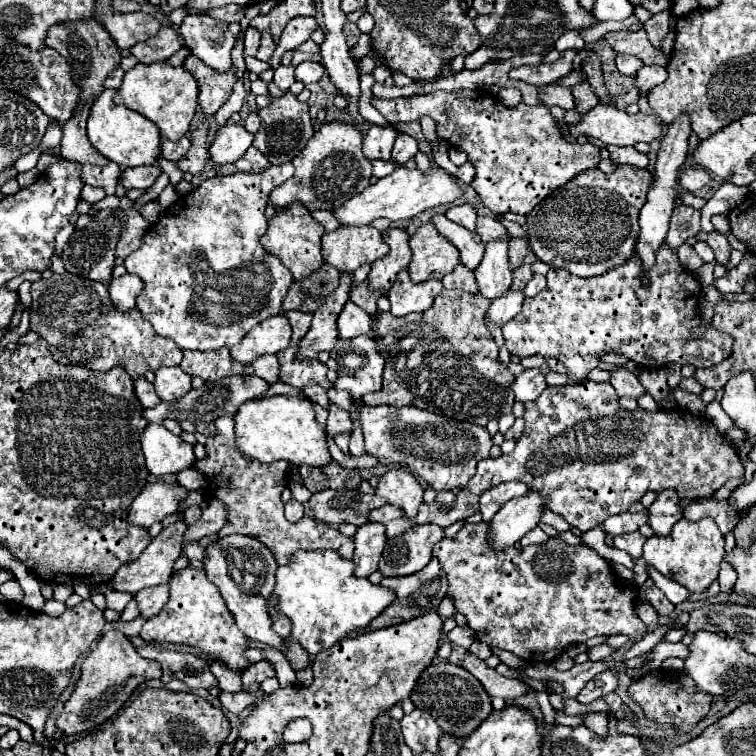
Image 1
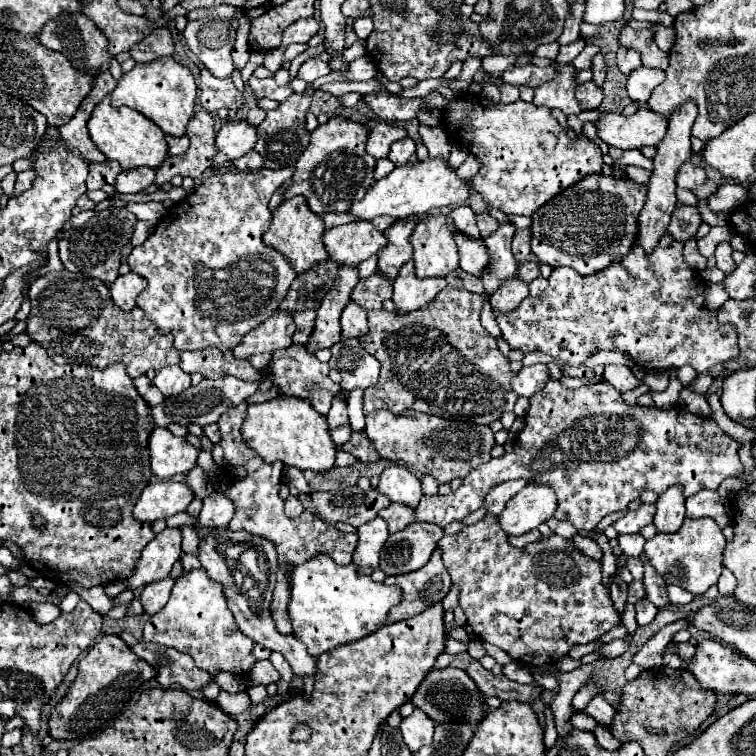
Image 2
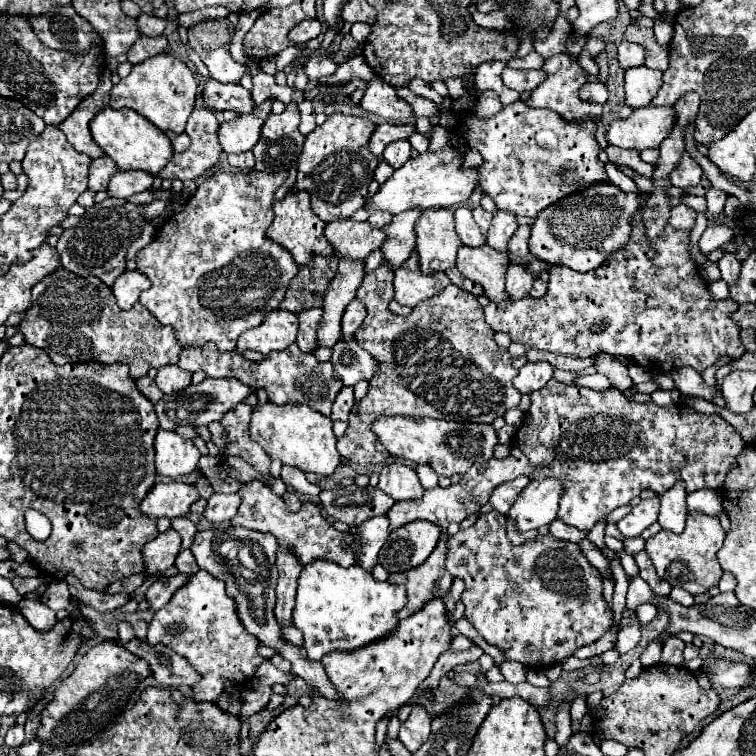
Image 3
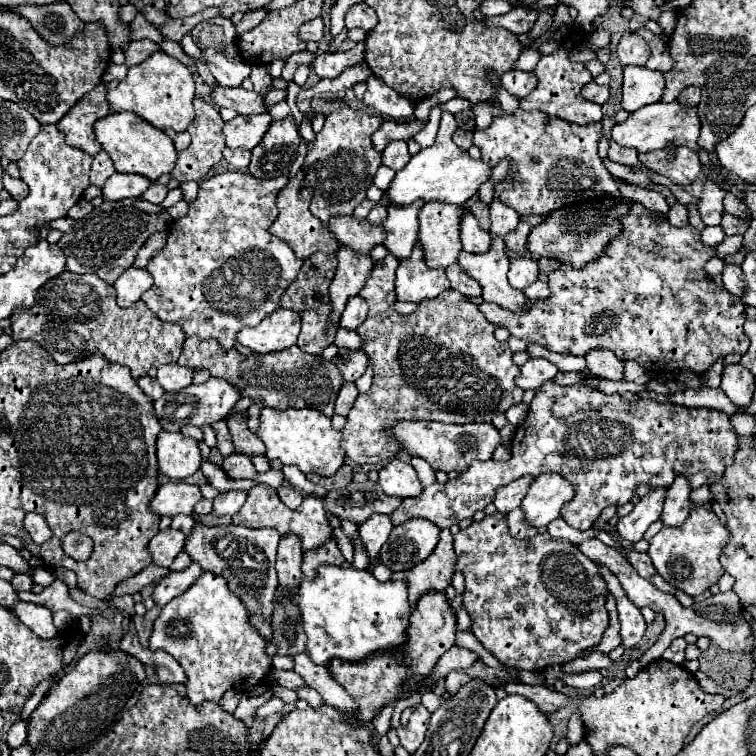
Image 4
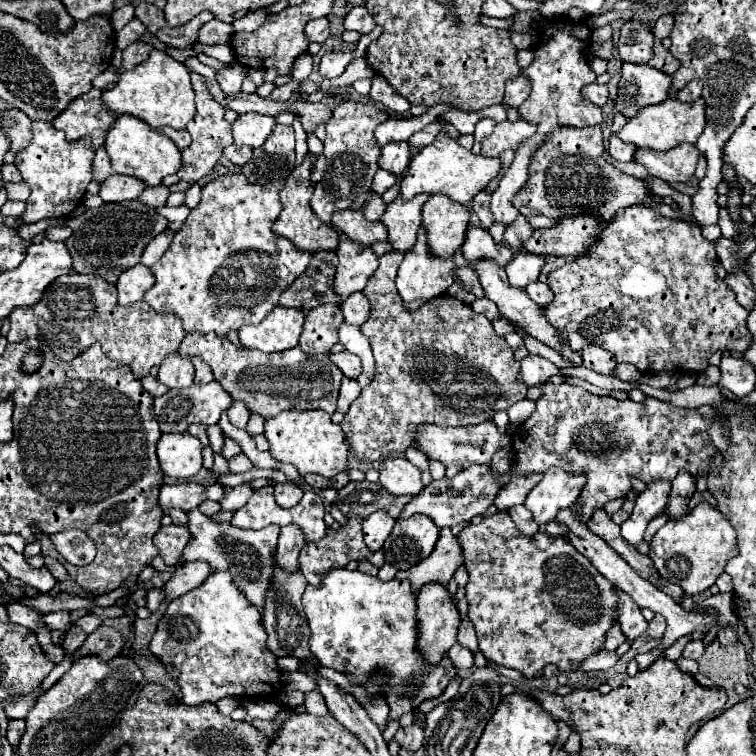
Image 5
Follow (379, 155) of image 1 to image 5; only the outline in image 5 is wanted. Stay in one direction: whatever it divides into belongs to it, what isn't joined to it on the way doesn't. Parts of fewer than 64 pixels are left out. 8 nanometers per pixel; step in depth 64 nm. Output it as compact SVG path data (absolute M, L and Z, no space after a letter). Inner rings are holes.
M437 104L418 118L388 118L384 124L380 124L376 128L376 132L374 132L376 142L380 144L380 148L384 148L388 142L408 140L414 132L418 132L418 130L426 128L428 124L432 124L436 120L436 116L440 116L451 109L453 109L451 105Z

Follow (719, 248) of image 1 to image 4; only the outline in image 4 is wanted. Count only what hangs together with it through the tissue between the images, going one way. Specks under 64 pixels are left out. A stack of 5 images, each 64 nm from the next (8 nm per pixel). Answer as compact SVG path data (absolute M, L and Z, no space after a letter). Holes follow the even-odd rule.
M724 262L722 282L724 282L724 288L726 288L728 292L732 292L734 296L740 296L740 294L742 294L742 288L744 288L744 274L742 274L742 268L740 268L738 264Z

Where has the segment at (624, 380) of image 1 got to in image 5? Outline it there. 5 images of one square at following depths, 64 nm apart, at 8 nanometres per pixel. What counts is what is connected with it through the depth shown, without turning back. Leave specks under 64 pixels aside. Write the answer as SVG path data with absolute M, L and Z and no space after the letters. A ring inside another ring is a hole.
M594 344L586 346L582 350L582 364L586 368L602 374L602 376L616 378L616 366L618 366L618 362L612 356L612 352L608 352L608 350L600 348L600 346L594 346Z

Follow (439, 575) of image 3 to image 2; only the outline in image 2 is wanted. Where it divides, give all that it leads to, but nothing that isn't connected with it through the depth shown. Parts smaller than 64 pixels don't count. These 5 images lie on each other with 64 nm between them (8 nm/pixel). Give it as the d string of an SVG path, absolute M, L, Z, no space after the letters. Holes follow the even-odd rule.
M436 550L426 566L402 576L386 576L384 584L402 588L402 600L388 612L386 624L412 618L432 604L438 604L450 590L450 576L442 564L440 550Z

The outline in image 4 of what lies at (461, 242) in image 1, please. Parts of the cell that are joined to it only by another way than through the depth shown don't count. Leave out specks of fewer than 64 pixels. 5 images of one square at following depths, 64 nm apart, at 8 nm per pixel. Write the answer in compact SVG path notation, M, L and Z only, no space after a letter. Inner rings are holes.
M501 238L492 239L488 252L482 254L460 252L458 256L458 266L482 286L482 298L486 302L494 302L512 312L520 312L530 302L522 292L510 288L506 280L508 264L510 258L506 252L506 244Z

